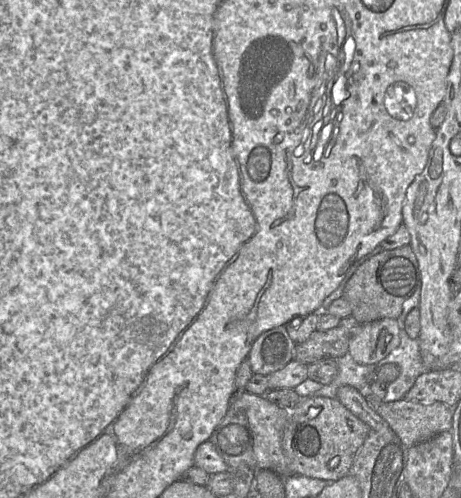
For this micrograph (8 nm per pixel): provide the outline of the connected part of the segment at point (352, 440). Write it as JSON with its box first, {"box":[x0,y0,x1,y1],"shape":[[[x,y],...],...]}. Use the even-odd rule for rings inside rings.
{"box":[283,396,370,482],"shape":[[[310,396],[289,410],[283,436],[283,452],[290,471],[328,482],[349,474],[355,456],[370,433],[370,427],[337,398]]]}

